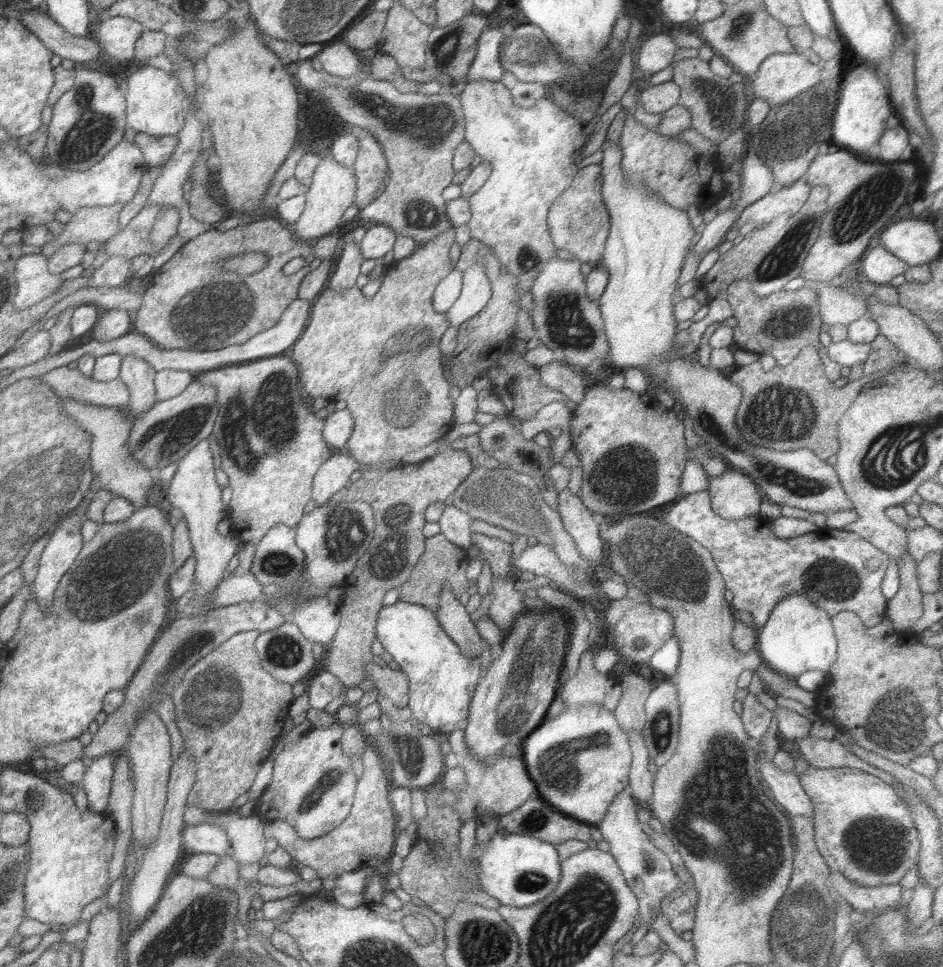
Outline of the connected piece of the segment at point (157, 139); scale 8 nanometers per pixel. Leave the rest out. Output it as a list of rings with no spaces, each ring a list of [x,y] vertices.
[[[135,132],[135,138],[131,144],[135,144],[143,152],[143,160],[147,162],[149,168],[157,168],[173,156],[173,152],[179,144],[179,138],[177,136],[153,136],[153,134],[145,134],[145,132]]]

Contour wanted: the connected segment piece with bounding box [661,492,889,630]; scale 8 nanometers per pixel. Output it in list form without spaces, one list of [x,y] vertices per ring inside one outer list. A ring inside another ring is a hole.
[[[709,492],[687,494],[661,516],[671,530],[693,538],[705,546],[725,582],[725,590],[733,594],[733,612],[747,610],[757,624],[757,630],[765,626],[769,614],[785,596],[805,596],[829,618],[839,612],[853,612],[869,628],[887,618],[887,602],[881,592],[889,556],[869,544],[859,534],[845,530],[817,528],[815,532],[795,538],[775,538],[771,532],[771,520],[765,516],[725,520],[711,510]]]

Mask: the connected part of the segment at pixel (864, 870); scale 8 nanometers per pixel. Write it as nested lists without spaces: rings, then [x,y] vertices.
[[[807,766],[805,772],[797,774],[803,792],[809,796],[815,816],[815,844],[823,862],[829,866],[829,872],[841,872],[851,882],[861,886],[879,886],[879,884],[899,884],[901,876],[919,862],[919,834],[913,826],[913,816],[909,806],[903,804],[903,798],[893,786],[887,786],[877,776],[857,770],[857,768],[815,768]]]

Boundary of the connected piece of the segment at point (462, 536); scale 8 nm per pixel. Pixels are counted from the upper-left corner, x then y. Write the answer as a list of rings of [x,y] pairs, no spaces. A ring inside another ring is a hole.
[[[445,506],[443,516],[439,518],[437,524],[441,526],[441,534],[451,544],[457,544],[463,550],[467,550],[467,546],[471,542],[471,536],[473,536],[473,532],[469,530],[471,522],[473,522],[473,518],[467,512],[463,512],[463,510],[455,508],[455,506]]]

